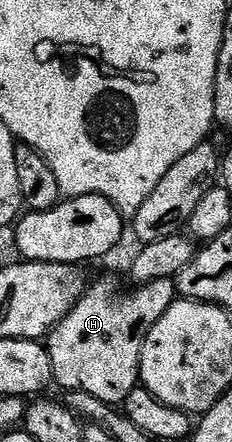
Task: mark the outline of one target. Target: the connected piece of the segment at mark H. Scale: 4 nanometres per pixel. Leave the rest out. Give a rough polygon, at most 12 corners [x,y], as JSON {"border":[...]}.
{"border":[[175,279],[95,280],[47,336],[57,388],[123,405]]}

